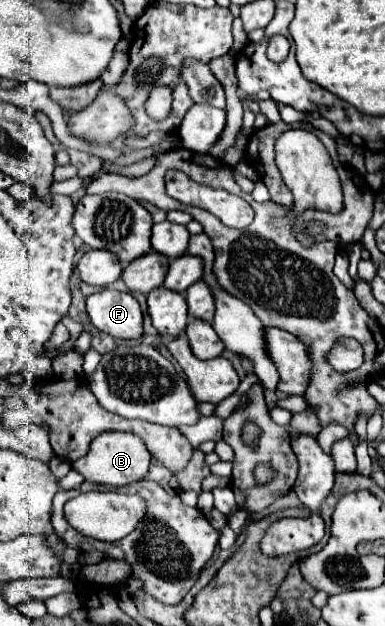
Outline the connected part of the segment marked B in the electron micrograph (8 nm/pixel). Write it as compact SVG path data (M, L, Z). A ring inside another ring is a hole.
M109 431L101 433L91 441L91 449L85 457L77 459L73 463L73 469L85 477L85 481L91 483L101 483L101 485L113 485L113 487L123 487L129 483L135 483L143 479L149 471L149 461L151 455L141 441L141 437L133 433L119 433L119 431Z

